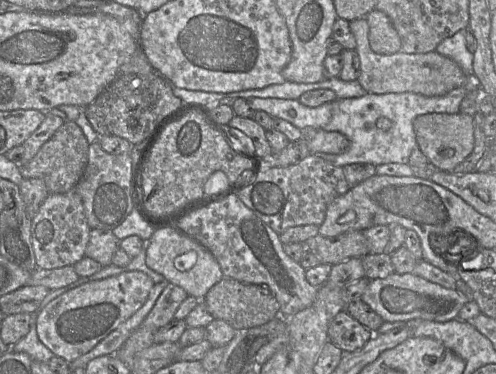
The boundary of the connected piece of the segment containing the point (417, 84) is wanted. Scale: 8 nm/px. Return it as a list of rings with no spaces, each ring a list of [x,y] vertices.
[[[365,18],[349,22],[350,30],[356,39],[356,48],[360,60],[358,82],[368,92],[374,94],[411,92],[427,97],[446,95],[457,88],[477,86],[473,78],[466,75],[452,59],[437,51],[421,54],[397,52],[391,55],[375,53],[368,40],[369,26]]]

